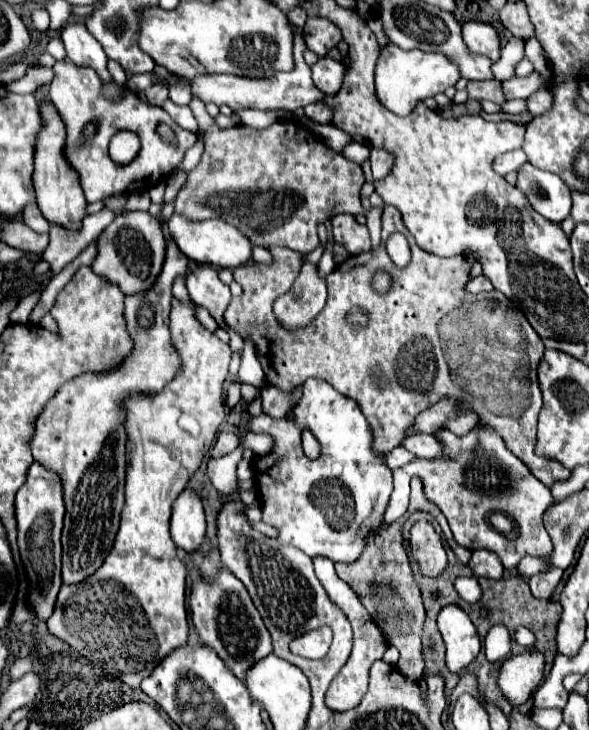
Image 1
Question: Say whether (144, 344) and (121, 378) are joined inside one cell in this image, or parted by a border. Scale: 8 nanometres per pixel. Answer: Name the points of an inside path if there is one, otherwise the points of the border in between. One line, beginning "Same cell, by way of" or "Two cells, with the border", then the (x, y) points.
Same cell, by way of (134, 361)

